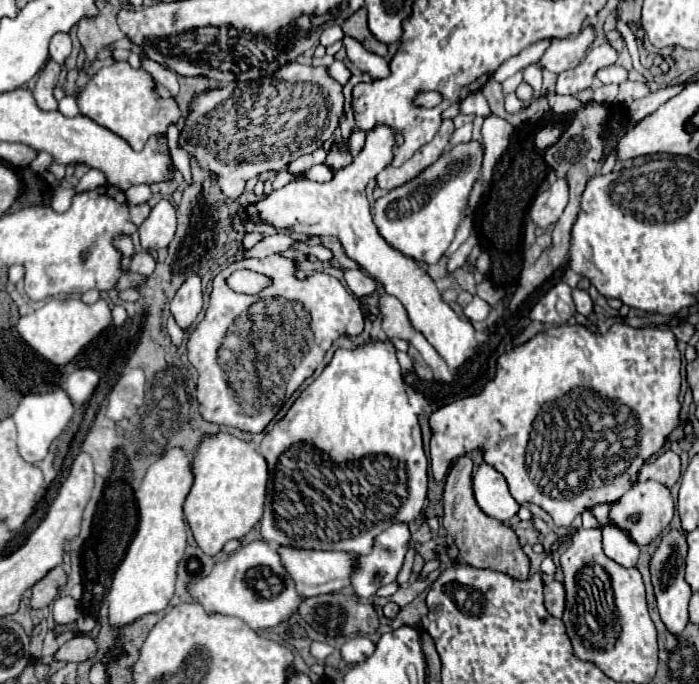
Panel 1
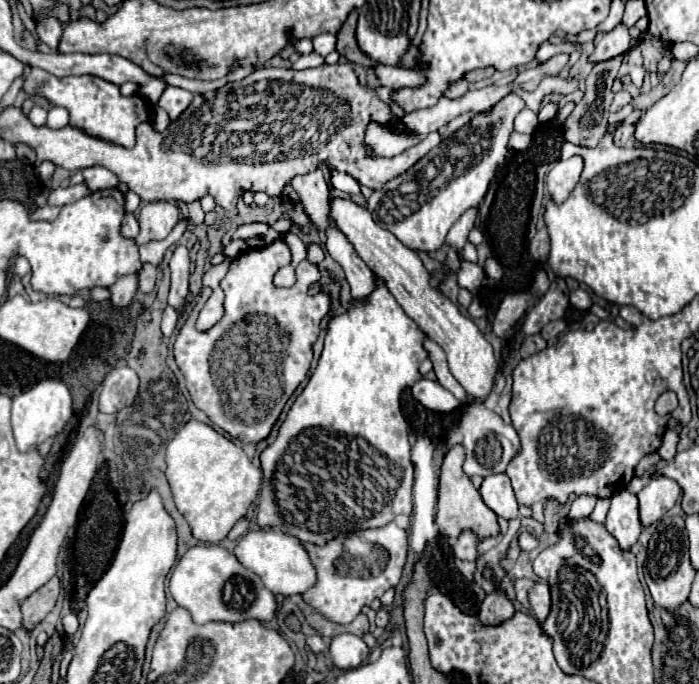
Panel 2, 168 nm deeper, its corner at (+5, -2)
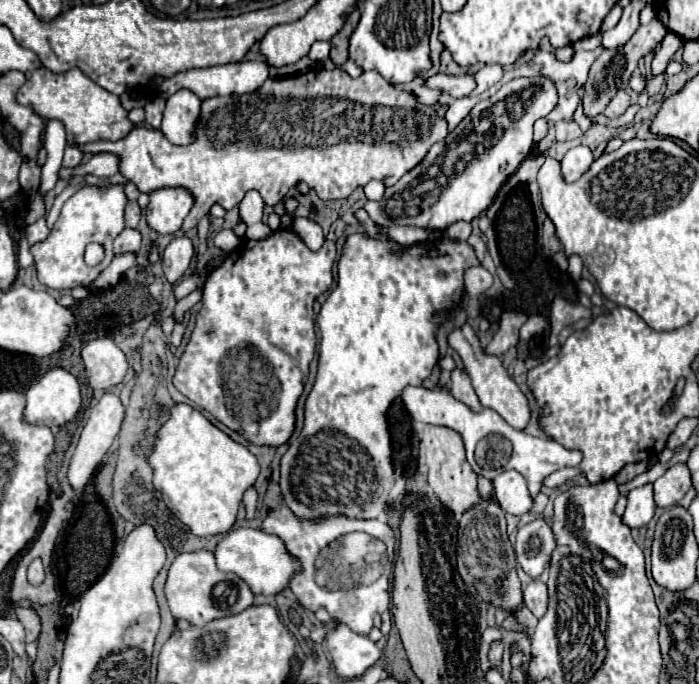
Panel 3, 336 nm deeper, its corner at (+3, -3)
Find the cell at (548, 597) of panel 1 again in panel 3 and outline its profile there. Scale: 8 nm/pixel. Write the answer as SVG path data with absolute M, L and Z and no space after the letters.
M531 581L523 591L523 599L535 617L543 617L547 611L547 585L541 581Z

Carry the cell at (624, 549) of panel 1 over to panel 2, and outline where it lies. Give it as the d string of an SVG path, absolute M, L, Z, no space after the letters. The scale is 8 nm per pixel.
M623 490L611 496L611 506L603 526L619 542L621 550L631 550L641 534L635 494Z

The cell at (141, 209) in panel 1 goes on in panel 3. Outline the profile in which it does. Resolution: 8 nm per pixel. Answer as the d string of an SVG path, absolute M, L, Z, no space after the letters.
M123 229L119 233L119 237L113 243L113 253L121 255L121 253L137 253L141 247L141 235L137 229Z

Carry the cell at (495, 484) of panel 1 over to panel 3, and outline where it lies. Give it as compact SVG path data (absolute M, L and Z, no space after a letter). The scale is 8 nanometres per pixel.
M503 471L493 479L495 499L503 511L511 515L523 515L531 511L533 499L527 489L527 481L519 471Z

